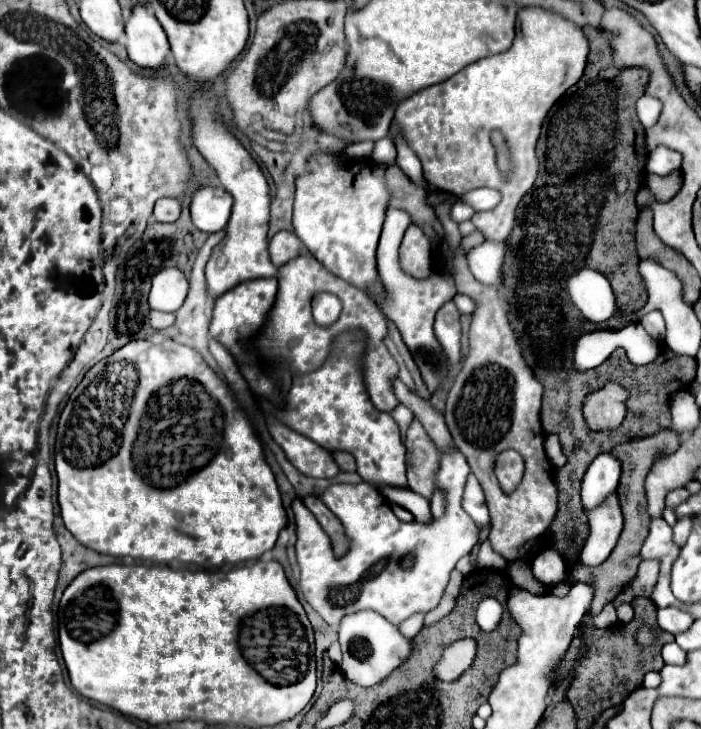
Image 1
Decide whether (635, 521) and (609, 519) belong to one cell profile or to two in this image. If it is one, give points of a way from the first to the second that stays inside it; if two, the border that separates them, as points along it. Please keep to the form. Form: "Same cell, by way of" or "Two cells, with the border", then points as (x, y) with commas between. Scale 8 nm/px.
Two cells, with the border (578, 560), (583, 565), (589, 567), (599, 566), (608, 559), (612, 550), (616, 547), (624, 525), (623, 509), (621, 509), (619, 493), (617, 491)

